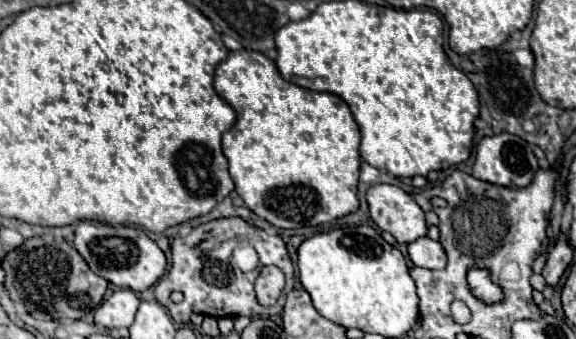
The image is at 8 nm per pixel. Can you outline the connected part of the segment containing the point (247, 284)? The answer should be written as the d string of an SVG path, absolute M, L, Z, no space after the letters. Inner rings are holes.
M239 217L217 219L217 221L209 221L205 225L199 225L199 227L191 229L189 235L177 237L173 241L171 249L173 249L173 263L171 263L169 273L165 273L163 279L155 285L155 297L161 305L165 305L169 309L171 317L177 323L189 323L191 313L201 313L201 315L209 315L209 317L237 317L237 315L269 317L269 315L277 315L283 311L285 295L293 289L293 265L291 265L289 253L285 249L285 243L281 241L281 237L269 235L253 225L247 225ZM239 241L249 243L259 253L259 267L253 269L251 273L243 273L231 261L233 247ZM267 265L275 265L285 273L285 289L275 305L263 307L263 305L259 305L253 287L255 287L255 279L257 279L259 271ZM175 289L183 291L183 295L185 295L183 303L179 303L179 305L175 305L169 299L169 293Z

